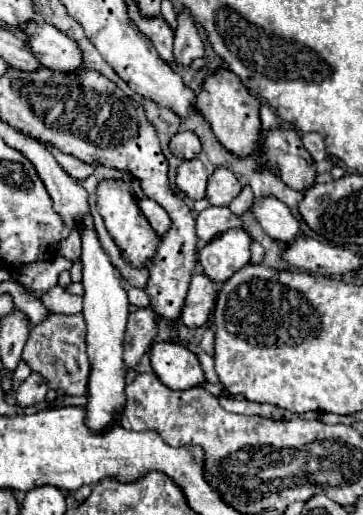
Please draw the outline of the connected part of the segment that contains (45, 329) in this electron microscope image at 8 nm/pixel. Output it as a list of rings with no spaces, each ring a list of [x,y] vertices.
[[[50,314],[42,324],[32,326],[32,334],[24,346],[22,354],[24,362],[30,370],[40,372],[52,390],[60,390],[70,396],[82,396],[84,386],[88,380],[88,358],[84,346],[84,318],[64,316],[64,314]]]

